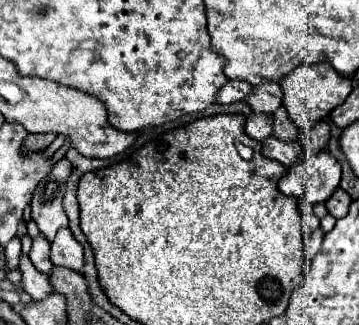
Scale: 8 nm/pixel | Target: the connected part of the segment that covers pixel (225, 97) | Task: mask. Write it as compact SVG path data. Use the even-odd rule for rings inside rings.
M228 81L224 85L224 89L220 89L216 101L218 103L236 103L236 101L244 101L248 97L248 93L252 93L252 85L244 83L244 81Z

